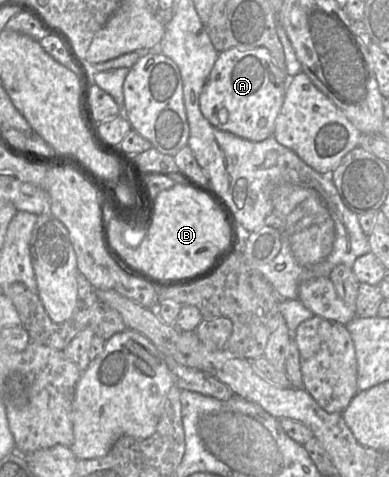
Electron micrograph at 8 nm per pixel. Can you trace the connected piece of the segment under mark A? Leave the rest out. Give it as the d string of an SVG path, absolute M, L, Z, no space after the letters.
M264 47L231 48L219 52L199 96L200 111L219 130L249 141L263 141L273 135L290 78Z

